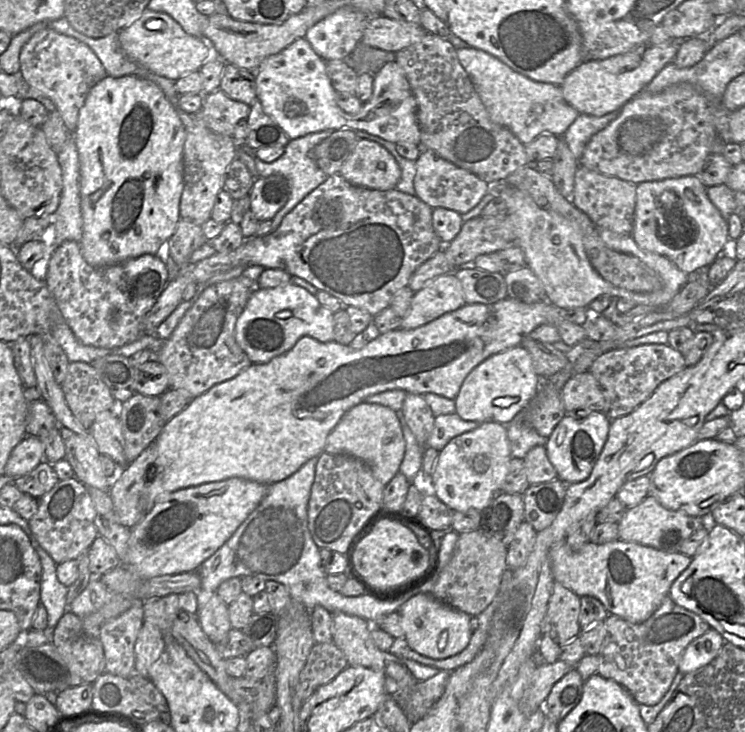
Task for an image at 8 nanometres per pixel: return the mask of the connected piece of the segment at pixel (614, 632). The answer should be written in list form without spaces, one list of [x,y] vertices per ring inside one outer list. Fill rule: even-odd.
[[[667,595],[661,606],[644,622],[633,624],[609,614],[603,621],[605,636],[597,654],[597,673],[626,689],[639,704],[653,706],[668,691],[686,647],[711,627],[696,613],[676,604]]]

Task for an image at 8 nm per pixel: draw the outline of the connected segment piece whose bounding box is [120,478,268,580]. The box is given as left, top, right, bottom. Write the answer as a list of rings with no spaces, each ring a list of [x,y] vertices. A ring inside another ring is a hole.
[[[242,478],[183,488],[160,497],[142,520],[131,528],[128,551],[123,565],[141,580],[158,576],[197,571],[232,536],[237,528],[257,508],[267,493],[268,485]]]

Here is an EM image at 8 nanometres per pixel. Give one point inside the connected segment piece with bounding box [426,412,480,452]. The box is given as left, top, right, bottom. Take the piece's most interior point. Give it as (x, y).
(446, 427)

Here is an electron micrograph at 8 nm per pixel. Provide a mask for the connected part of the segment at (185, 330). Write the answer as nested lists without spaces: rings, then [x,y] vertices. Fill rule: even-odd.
[[[240,275],[217,282],[201,293],[155,354],[155,360],[166,369],[169,389],[186,390],[195,398],[252,364],[235,340],[235,325],[257,288],[257,282]]]

